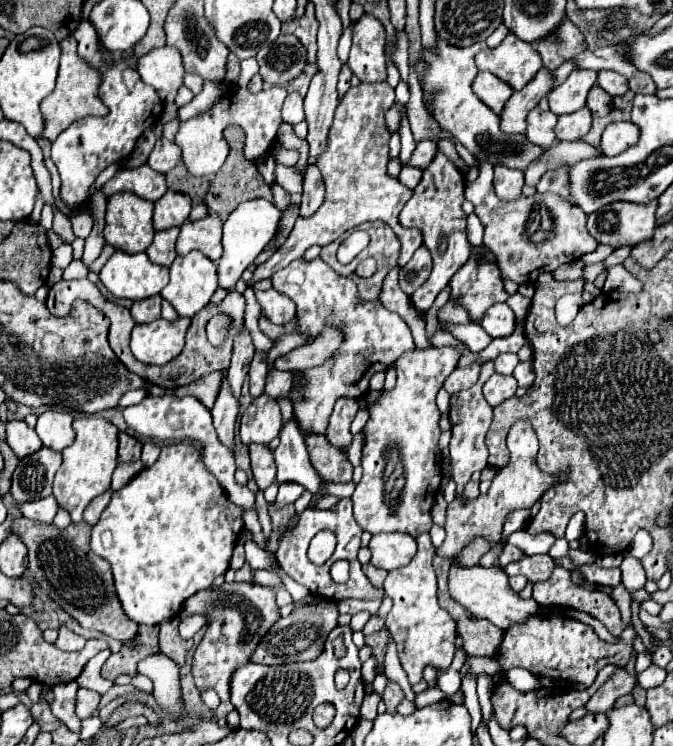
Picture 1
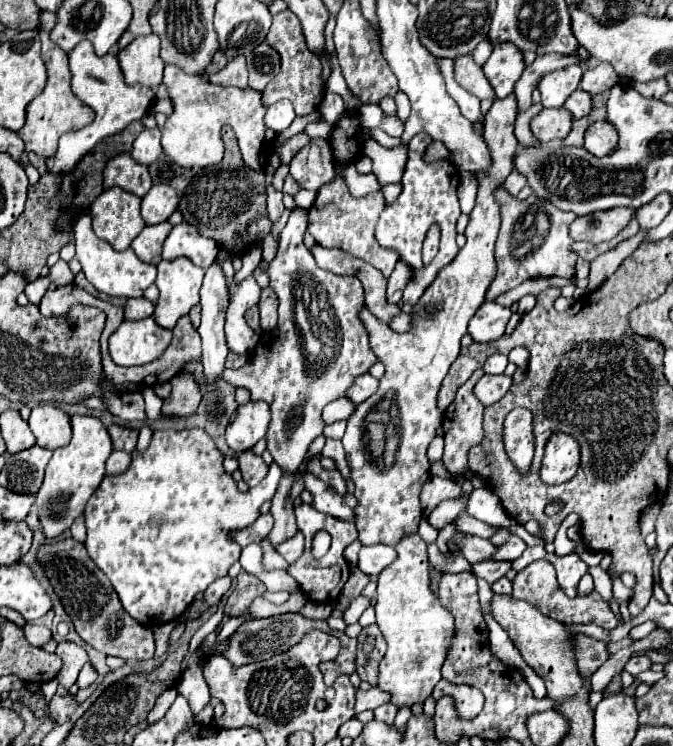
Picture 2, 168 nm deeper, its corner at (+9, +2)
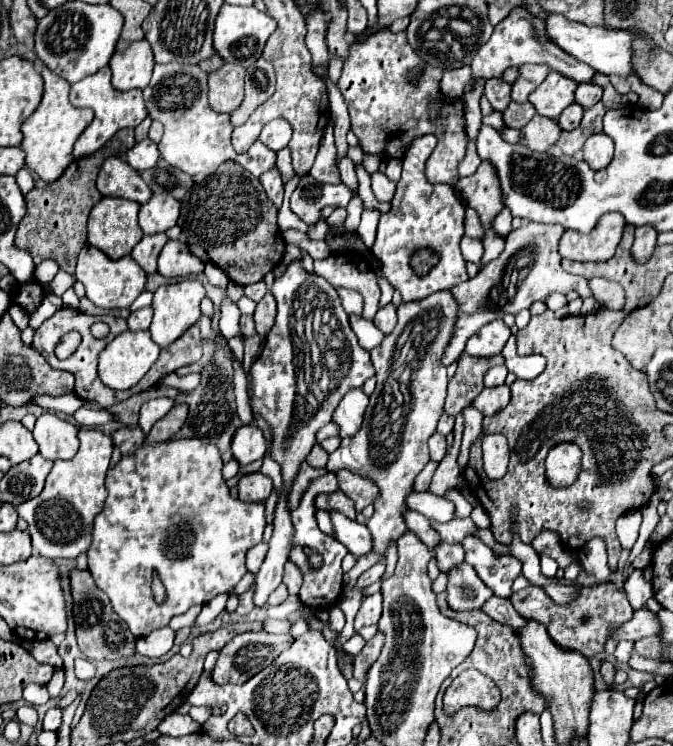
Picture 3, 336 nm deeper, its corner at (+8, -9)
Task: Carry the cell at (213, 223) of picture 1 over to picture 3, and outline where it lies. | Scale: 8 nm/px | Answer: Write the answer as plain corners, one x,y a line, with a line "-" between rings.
168,241
158,259
158,273
164,277
186,277
202,273
206,261
196,257
184,241

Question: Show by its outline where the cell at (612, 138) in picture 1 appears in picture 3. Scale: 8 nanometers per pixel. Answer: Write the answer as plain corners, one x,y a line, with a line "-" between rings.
596,133
584,143
584,161
592,169
604,169
614,155
614,141
606,133

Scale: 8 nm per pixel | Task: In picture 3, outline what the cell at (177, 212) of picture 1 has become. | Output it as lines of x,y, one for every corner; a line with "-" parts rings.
152,195
140,209
140,227
144,235
164,233
176,225
180,217
180,201
172,195

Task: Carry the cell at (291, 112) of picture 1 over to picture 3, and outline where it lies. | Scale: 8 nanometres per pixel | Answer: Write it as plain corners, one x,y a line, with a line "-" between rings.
278,117
278,119
274,119
274,121
270,121
270,123
264,125
264,129
262,129
262,133
260,133
258,139
264,145
268,145
272,151
280,151
282,147
288,145
290,135
292,135
292,125
286,119

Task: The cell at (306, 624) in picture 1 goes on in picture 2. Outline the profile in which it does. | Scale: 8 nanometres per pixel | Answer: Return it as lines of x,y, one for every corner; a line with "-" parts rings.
281,614
281,616
273,616
273,618
249,620
237,628
237,632
229,640
227,650
221,652
221,656
227,656
227,660
233,666
243,666
243,664
251,664
251,662
257,662
263,658
271,658
275,654
285,652
287,648
293,648
313,628
329,632
329,626
325,620
307,620
301,614

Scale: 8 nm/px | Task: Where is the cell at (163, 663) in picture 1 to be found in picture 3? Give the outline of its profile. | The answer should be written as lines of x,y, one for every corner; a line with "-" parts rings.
80,658
75,661
75,673
79,679
88,680
96,674
96,668
90,666
88,660

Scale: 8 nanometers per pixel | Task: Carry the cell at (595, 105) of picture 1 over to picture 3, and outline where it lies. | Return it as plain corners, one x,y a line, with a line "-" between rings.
572,103
572,105
566,107
566,109
562,111
562,115
558,117
558,125
560,125
564,131
570,131
570,129
578,127
582,115
584,115
584,107
578,105
578,103

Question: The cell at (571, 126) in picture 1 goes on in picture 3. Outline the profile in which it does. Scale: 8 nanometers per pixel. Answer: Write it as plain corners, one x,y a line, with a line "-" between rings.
534,115
532,121
520,129
520,143
528,145
532,151
548,151
560,139
560,125
554,119

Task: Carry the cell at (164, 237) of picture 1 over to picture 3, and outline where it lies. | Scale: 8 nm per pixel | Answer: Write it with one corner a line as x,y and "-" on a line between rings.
162,233
162,235
146,235
142,237
142,241
132,249
132,257
134,261
148,273
156,273
156,261
158,261
158,255
162,251
162,247
166,245
168,237

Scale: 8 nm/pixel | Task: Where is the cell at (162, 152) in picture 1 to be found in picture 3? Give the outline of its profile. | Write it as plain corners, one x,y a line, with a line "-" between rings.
144,139
138,141
128,153
126,153
126,161
136,169
136,171
146,171
152,169
160,159
160,151
158,145
152,139

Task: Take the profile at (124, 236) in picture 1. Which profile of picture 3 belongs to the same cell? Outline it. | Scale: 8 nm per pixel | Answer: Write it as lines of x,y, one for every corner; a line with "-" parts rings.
104,197
88,217
88,243
100,251
104,251
110,259
120,259
124,255
130,255
134,245
144,237
140,225
138,225
138,211
140,205
136,201
118,199
118,197

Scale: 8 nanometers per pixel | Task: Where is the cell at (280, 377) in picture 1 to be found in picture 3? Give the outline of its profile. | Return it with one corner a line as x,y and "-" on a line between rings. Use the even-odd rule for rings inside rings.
290,261
286,271
274,279
272,285
272,295
278,301
278,315
276,315
276,323
270,329
270,333
266,335
266,343
264,349
260,353
260,357
252,363
250,367
250,405
252,405
252,413
262,417
272,431
272,443
270,443
270,457
282,467
282,491
278,495
278,503
274,507
274,519
272,519
272,539
270,539
270,549
266,553
266,559
256,575
256,595
254,595
254,603
258,607
266,605
268,595
282,583
282,573
284,573
284,563
288,561
288,555
294,547
294,525
290,519
290,509
288,509
288,495
292,489
292,483
300,471
302,461
306,459
306,455
310,453
310,449
316,445
316,433
320,427
324,427
330,419
334,409
338,407
340,399
354,387
362,387
364,381
368,377
374,375
374,367
370,361
370,353
366,349
360,347
346,311
342,309
342,301
338,299
338,291
322,277
308,273
300,261
-
306,325
312,327
312,335
310,339
306,339

